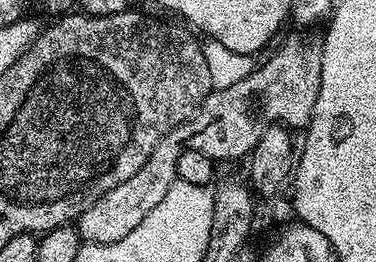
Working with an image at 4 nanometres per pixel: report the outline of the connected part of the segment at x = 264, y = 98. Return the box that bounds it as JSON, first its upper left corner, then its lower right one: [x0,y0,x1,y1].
[76,40,321,244]

